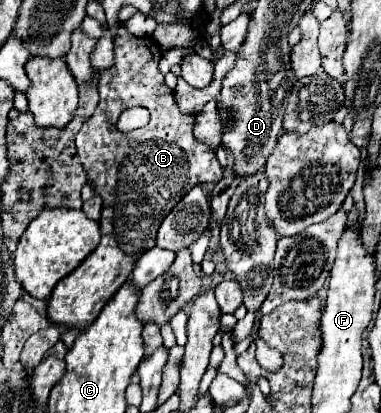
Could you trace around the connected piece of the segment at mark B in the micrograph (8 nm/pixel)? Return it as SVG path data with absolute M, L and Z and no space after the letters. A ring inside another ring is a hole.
M117 23L113 41L115 63L99 71L101 101L77 133L79 161L95 193L103 199L101 243L75 271L55 285L47 307L47 315L55 325L83 327L93 323L103 305L131 277L137 259L155 247L159 225L181 197L201 183L217 183L223 177L215 151L193 135L195 115L181 113L173 89L163 81L163 73L159 71L161 51L155 41L131 35L123 23ZM133 105L149 109L151 121L143 129L121 133L117 119Z

